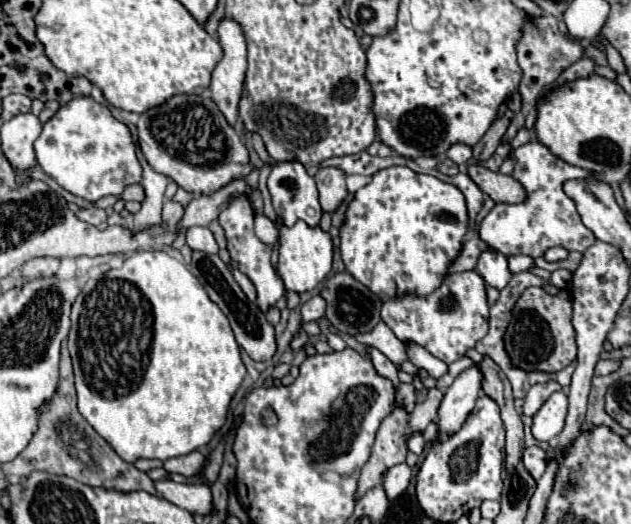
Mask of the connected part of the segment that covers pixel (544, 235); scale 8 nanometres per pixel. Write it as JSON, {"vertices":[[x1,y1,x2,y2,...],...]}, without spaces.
{"vertices":[[530,141,522,147,518,147,512,153,512,157,516,159,512,177,516,177,524,185,528,197,524,203,518,203,518,205,504,205,504,203,496,205,482,219,482,223,478,227,480,239,504,255,522,253,522,255,530,255,532,259,542,257,546,249,556,247,556,245,560,245,568,251,584,253,596,241,596,237,580,221,580,215,578,215,572,199,568,199,562,191,562,183,566,179,582,179,590,173,586,169,574,167,574,165,558,159,548,147,544,147,538,141]]}

